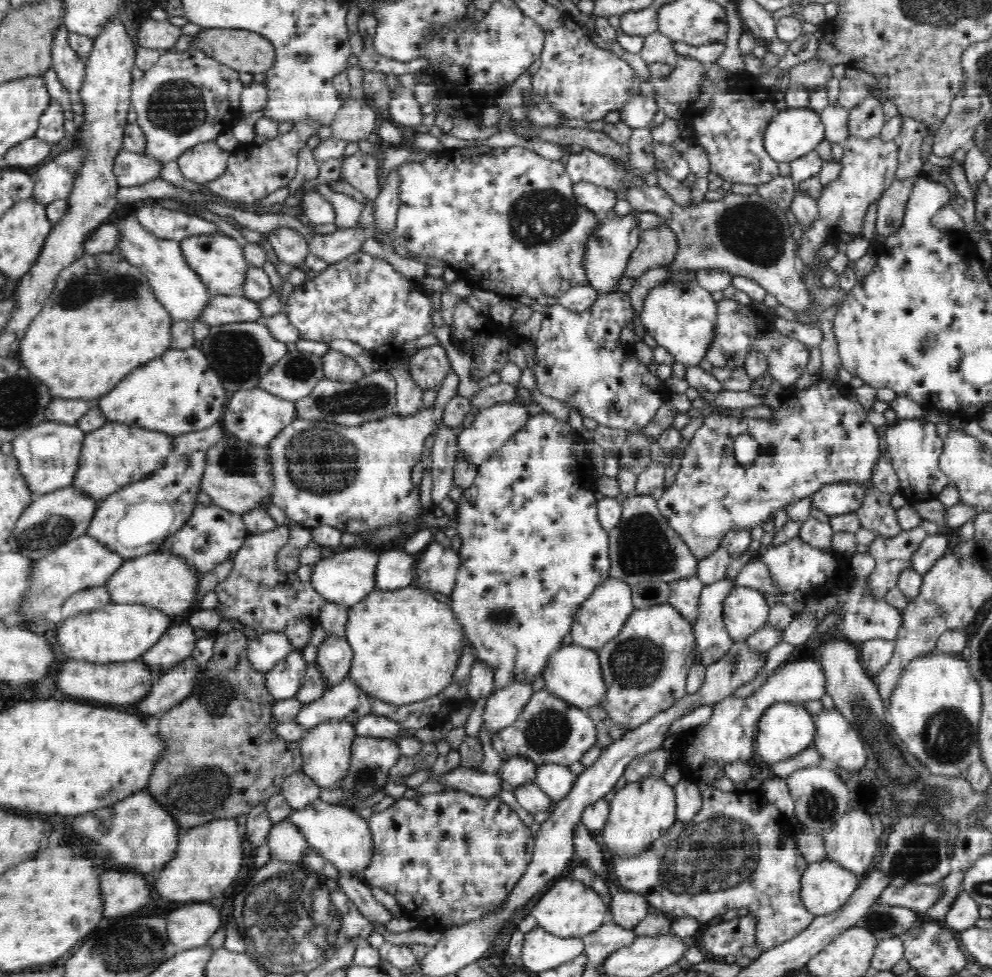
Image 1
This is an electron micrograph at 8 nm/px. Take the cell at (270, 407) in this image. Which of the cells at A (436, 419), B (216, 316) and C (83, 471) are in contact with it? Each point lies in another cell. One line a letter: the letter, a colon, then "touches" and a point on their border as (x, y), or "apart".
A: touches (283, 429)
B: apart
C: touches (224, 427)

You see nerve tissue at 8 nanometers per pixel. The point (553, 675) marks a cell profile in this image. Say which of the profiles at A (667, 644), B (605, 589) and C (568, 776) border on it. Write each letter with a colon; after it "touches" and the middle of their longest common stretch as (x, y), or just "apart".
A: touches (603, 677)
B: touches (584, 647)
C: apart

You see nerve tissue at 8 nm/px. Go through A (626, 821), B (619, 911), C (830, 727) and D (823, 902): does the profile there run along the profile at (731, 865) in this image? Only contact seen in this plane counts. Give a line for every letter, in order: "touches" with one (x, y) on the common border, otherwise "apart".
A: touches (649, 845)
B: touches (641, 895)
C: apart
D: touches (800, 893)

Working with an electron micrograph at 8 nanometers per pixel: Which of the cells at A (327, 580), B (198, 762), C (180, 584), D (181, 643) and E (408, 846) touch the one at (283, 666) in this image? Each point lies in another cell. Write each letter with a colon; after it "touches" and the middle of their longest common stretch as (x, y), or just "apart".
A: apart
B: touches (268, 689)
C: apart
D: apart
E: apart

